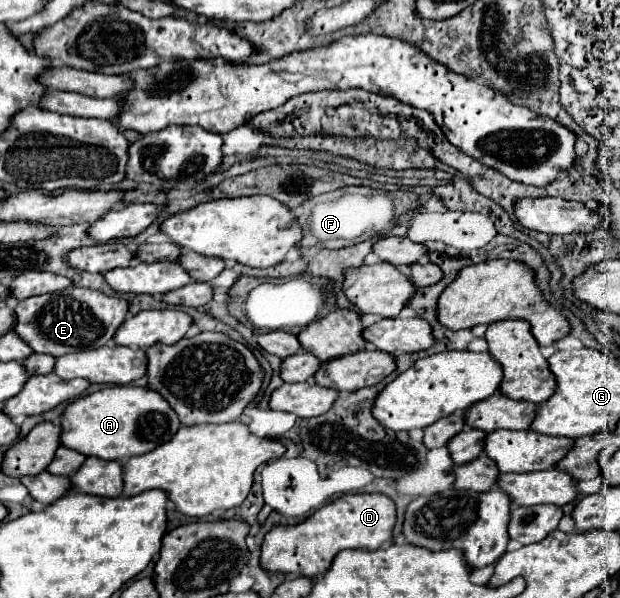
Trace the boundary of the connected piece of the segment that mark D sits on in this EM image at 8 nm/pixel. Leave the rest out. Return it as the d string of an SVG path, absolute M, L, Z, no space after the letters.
M347 493L337 497L335 501L323 505L321 509L317 509L311 517L307 517L305 521L297 523L297 525L275 525L263 539L261 545L261 557L259 563L265 571L271 573L299 573L307 579L313 577L321 577L321 573L325 573L335 557L335 553L343 551L343 549L369 549L375 551L381 547L381 543L389 541L393 535L393 525L395 525L395 505L387 495L379 495L379 493Z

